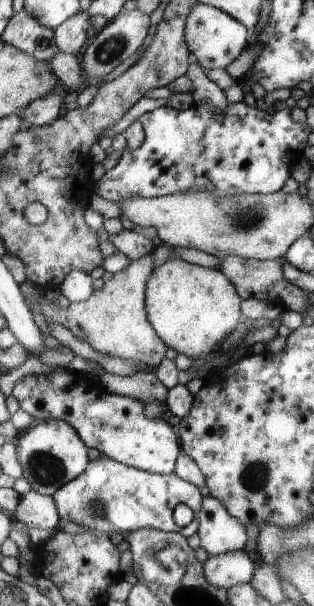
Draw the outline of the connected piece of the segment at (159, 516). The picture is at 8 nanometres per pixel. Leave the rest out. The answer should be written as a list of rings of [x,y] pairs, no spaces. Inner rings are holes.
[[[107,457],[90,461],[87,470],[53,494],[57,512],[64,521],[81,526],[85,532],[107,532],[115,540],[139,528],[153,528],[163,533],[179,534],[185,539],[197,532],[201,511],[201,492],[174,473],[151,474],[145,470],[126,466]],[[178,504],[188,506],[194,512],[190,526],[180,528],[175,524],[174,512]]]

